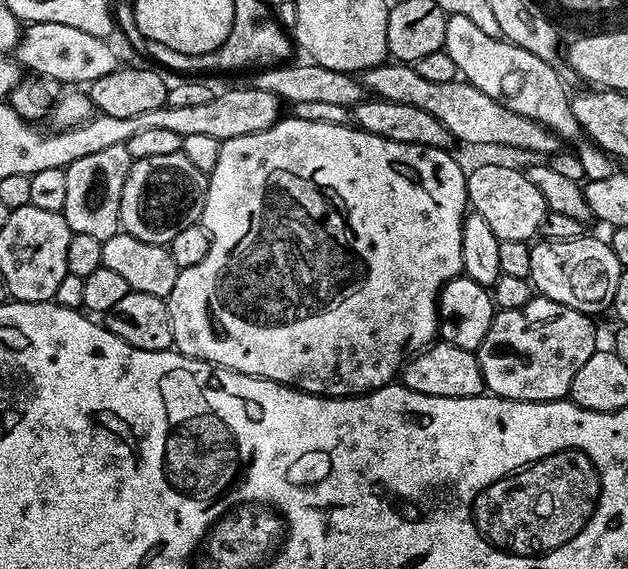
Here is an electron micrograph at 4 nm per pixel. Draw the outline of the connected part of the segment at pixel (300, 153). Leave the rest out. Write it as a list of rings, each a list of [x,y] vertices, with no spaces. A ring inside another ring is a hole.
[[[281,118],[276,121],[274,126],[270,126],[261,132],[223,141],[218,150],[218,163],[208,176],[208,189],[206,190],[206,202],[204,203],[202,217],[203,226],[210,238],[210,250],[206,250],[206,258],[202,262],[198,262],[198,266],[180,269],[178,282],[174,282],[174,290],[170,290],[170,294],[166,297],[168,313],[170,314],[170,326],[172,327],[172,343],[175,351],[180,352],[183,356],[190,356],[193,360],[205,360],[207,364],[217,364],[219,368],[229,368],[247,376],[260,376],[264,380],[287,384],[289,388],[297,388],[299,392],[309,392],[311,396],[327,396],[329,398],[365,396],[368,392],[373,392],[383,388],[386,384],[393,383],[397,379],[400,369],[404,367],[406,357],[429,347],[437,339],[440,323],[436,313],[436,302],[440,299],[440,291],[444,289],[446,282],[450,282],[455,276],[461,275],[464,271],[462,266],[462,226],[464,225],[465,215],[470,208],[468,202],[468,177],[466,168],[463,168],[451,156],[452,154],[451,151],[443,148],[418,146],[406,142],[390,142],[386,138],[378,138],[374,134],[363,132],[362,129],[348,124],[306,122],[295,118]]]

